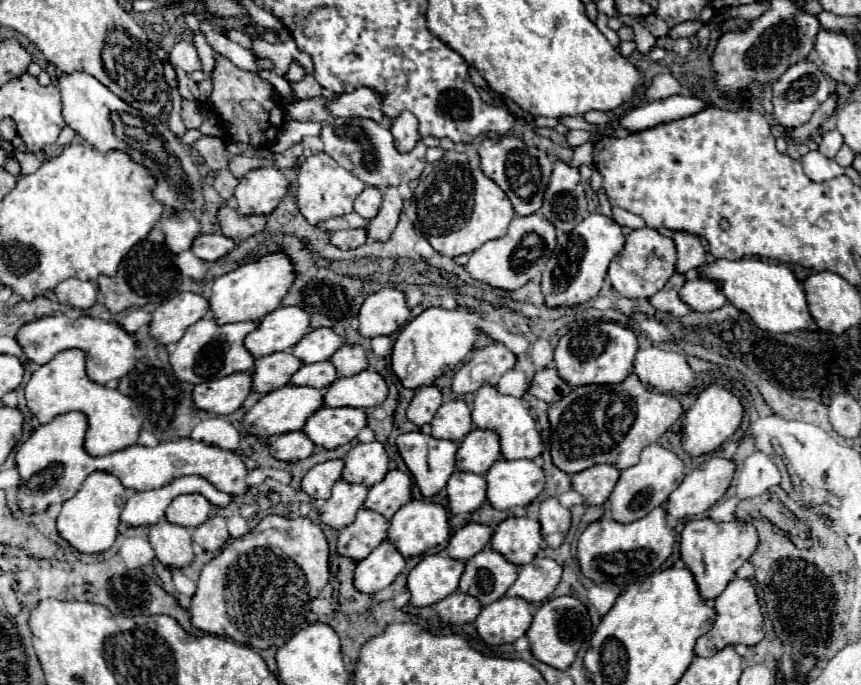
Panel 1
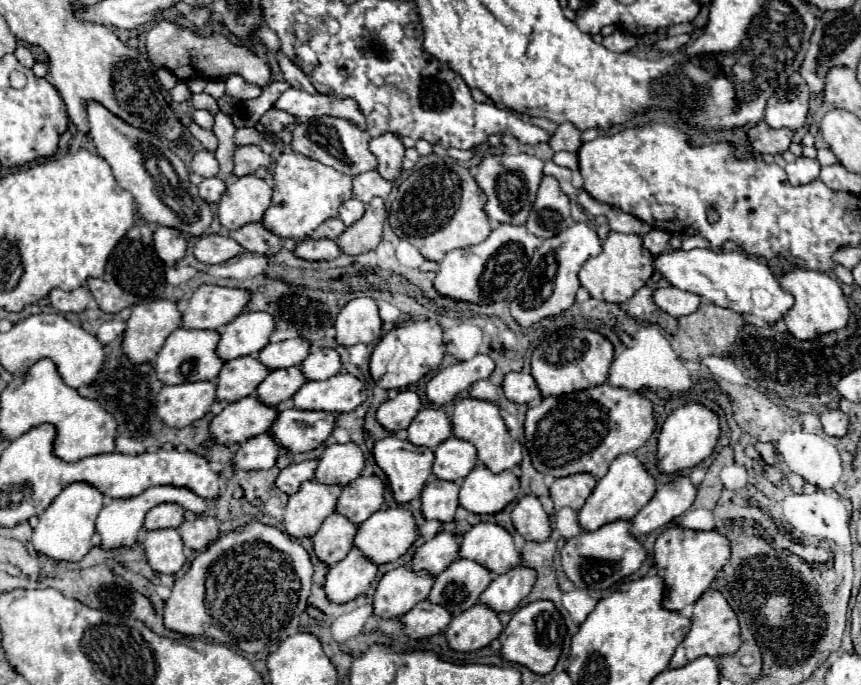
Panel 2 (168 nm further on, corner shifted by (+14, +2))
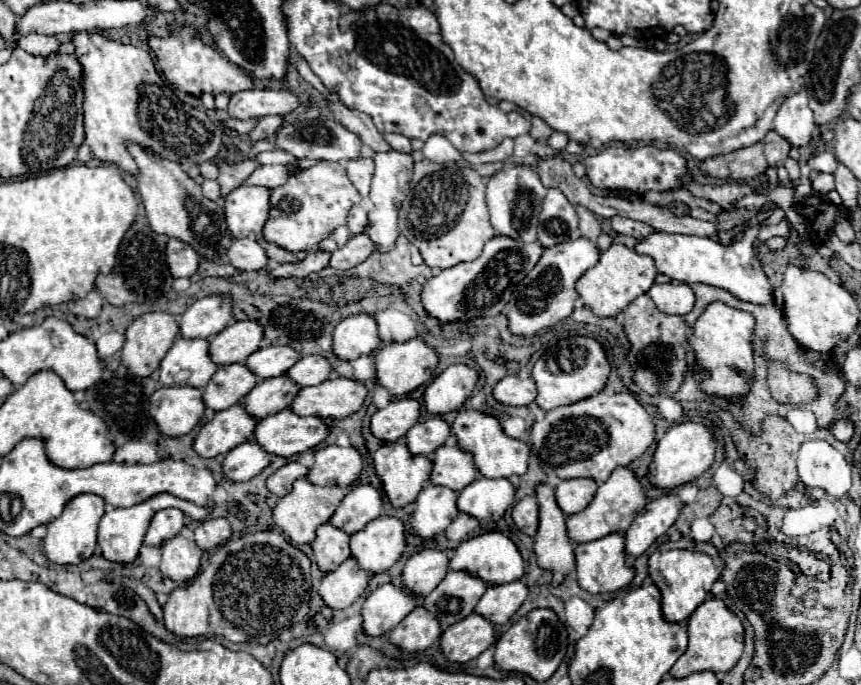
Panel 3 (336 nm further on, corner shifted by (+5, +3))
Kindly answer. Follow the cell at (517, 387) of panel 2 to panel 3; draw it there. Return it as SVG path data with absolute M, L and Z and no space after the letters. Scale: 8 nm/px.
M517 375L503 377L493 389L493 397L503 405L529 405L535 395L535 383L531 379L519 379Z

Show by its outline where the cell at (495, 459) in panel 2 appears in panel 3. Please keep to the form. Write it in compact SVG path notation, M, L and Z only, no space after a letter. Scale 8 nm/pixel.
M461 409L457 419L451 425L453 433L457 435L457 445L473 455L475 469L483 477L513 477L513 475L523 475L527 471L527 459L529 459L529 447L523 441L511 439L503 433L501 423L485 415L481 411L473 409Z

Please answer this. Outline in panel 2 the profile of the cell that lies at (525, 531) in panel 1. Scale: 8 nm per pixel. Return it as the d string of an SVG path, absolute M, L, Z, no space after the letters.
M480 522L464 534L460 556L484 564L494 574L504 574L520 562L512 534L492 522Z

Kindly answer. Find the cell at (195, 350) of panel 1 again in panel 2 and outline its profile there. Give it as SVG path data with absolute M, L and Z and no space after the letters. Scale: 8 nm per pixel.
M190 328L174 330L166 338L162 350L156 356L156 374L164 384L216 380L224 366L224 360L216 354L218 342L220 342L220 332L216 330L190 330Z

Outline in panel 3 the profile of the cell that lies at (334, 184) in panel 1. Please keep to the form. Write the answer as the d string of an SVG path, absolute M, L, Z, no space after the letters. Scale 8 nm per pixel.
M321 161L313 167L299 169L289 175L285 185L271 189L271 211L263 227L263 239L291 253L317 249L317 245L327 239L335 227L347 225L347 213L359 201L361 195L349 181L341 163Z

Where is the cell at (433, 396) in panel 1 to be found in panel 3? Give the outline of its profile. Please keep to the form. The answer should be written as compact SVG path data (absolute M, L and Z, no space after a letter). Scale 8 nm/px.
M411 397L391 399L385 409L379 409L371 417L371 433L385 441L395 443L397 439L405 437L405 433L417 423L419 419L419 403Z

